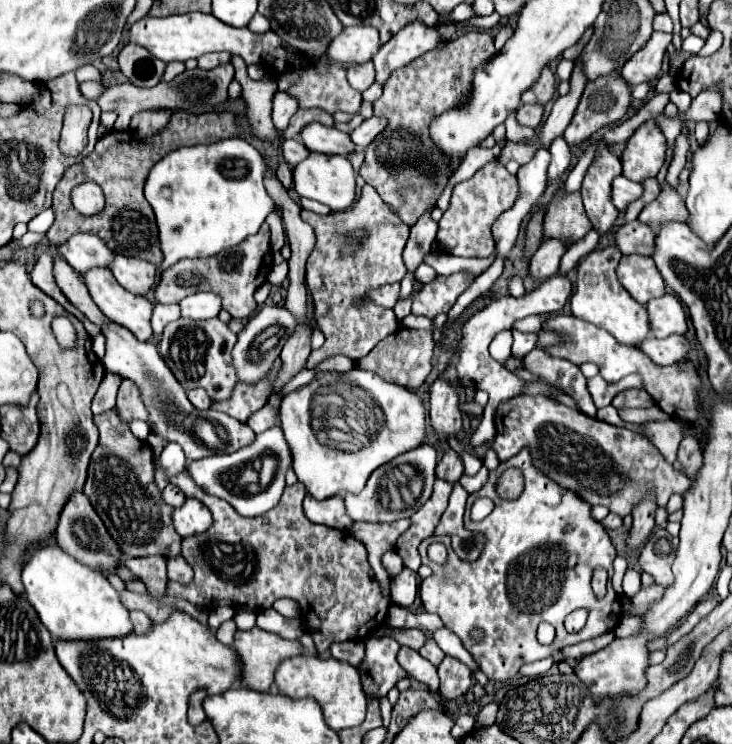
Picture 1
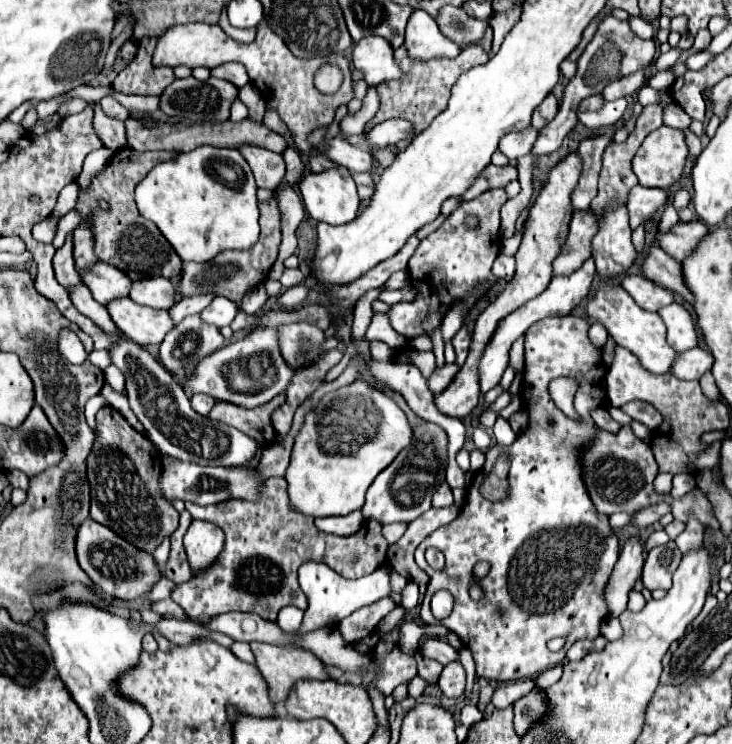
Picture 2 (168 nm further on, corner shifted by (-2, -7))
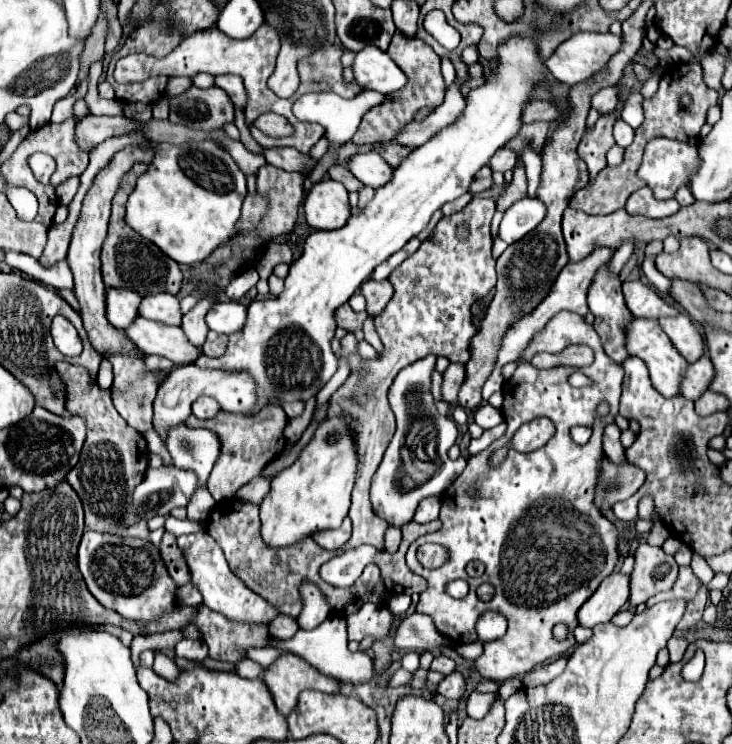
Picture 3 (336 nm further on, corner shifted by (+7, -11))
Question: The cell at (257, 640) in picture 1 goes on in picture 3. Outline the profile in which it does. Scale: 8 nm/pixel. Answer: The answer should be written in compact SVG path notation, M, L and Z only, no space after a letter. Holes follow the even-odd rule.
M282 655L280 659L276 659L262 675L262 681L268 683L278 711L286 717L298 705L298 695L304 689L338 693L342 687L340 679L322 675L310 663L296 655Z

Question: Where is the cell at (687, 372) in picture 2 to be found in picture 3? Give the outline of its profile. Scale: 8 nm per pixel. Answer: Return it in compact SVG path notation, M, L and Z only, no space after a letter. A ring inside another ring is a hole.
M704 355L700 361L696 361L688 367L684 383L682 383L682 395L686 399L698 401L706 393L708 383L712 383L712 375L714 375L712 361L708 355Z

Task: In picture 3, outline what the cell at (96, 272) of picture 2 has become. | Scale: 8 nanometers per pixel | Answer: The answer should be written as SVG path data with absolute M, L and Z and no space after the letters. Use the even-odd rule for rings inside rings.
M108 289L106 291L106 315L108 321L116 329L128 329L132 325L132 319L138 319L138 307L140 307L140 295L136 291L128 289Z

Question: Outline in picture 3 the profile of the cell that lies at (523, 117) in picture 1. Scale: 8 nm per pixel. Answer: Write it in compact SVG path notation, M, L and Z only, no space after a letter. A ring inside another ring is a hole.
M500 149L500 151L496 151L496 155L492 155L492 159L490 159L492 171L504 173L504 171L508 171L508 169L514 169L514 165L516 165L516 153L512 153L510 149Z

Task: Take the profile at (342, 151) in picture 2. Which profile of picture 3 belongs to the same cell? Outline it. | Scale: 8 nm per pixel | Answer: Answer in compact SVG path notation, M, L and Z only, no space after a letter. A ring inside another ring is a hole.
M366 153L366 155L356 155L350 159L348 169L368 187L376 189L376 187L384 187L384 183L388 183L388 179L392 179L392 171L394 167L390 167L386 163L384 157L380 157L378 153Z

